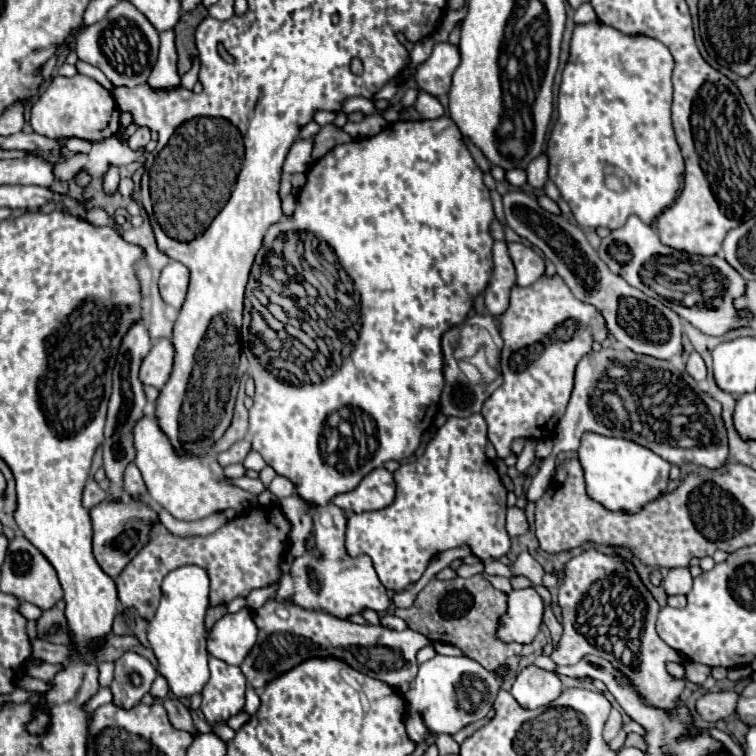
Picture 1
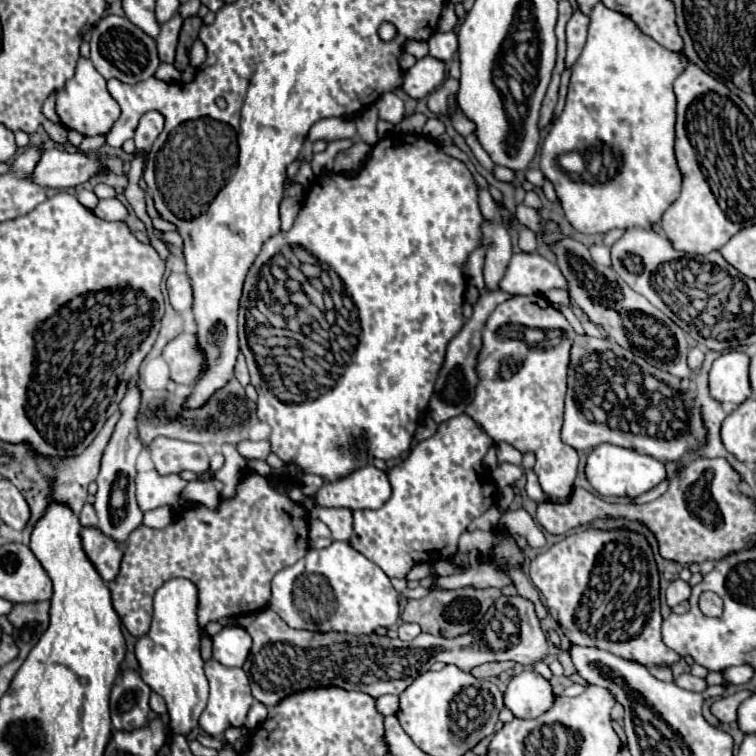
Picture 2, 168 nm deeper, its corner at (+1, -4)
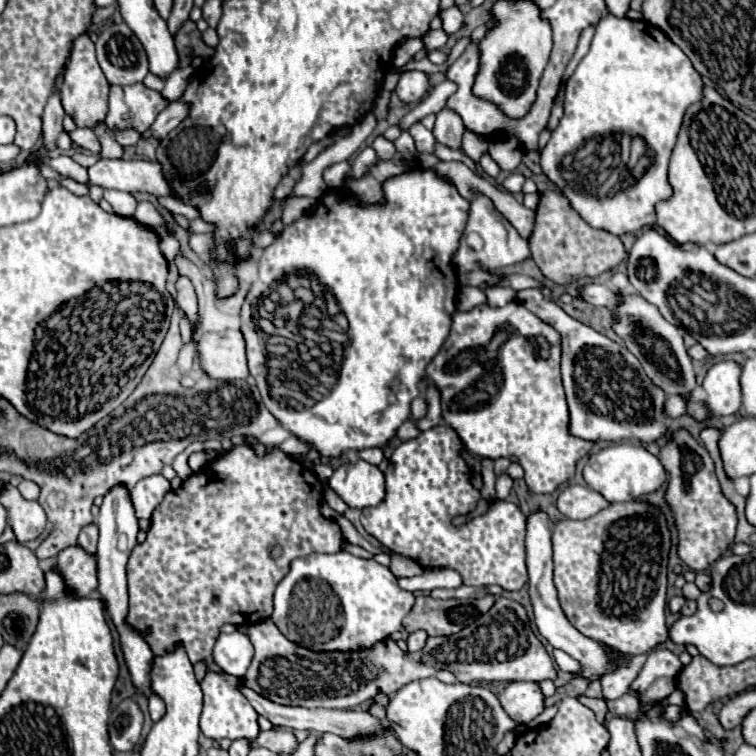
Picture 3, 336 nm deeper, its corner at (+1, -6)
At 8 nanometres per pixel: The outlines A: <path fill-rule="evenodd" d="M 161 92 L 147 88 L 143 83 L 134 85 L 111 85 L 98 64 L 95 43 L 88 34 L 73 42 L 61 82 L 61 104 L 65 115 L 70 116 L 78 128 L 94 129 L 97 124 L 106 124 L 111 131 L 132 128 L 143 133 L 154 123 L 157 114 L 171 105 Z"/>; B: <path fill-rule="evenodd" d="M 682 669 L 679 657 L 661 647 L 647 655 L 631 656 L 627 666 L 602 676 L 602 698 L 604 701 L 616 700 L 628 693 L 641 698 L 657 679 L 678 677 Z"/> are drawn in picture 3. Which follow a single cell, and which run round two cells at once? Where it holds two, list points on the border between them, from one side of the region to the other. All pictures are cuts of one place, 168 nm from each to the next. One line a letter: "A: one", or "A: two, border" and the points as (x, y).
A: two, border (110, 84), (108, 108), (103, 120), (104, 122)
B: two, border (647, 655), (636, 677), (629, 685), (629, 692)

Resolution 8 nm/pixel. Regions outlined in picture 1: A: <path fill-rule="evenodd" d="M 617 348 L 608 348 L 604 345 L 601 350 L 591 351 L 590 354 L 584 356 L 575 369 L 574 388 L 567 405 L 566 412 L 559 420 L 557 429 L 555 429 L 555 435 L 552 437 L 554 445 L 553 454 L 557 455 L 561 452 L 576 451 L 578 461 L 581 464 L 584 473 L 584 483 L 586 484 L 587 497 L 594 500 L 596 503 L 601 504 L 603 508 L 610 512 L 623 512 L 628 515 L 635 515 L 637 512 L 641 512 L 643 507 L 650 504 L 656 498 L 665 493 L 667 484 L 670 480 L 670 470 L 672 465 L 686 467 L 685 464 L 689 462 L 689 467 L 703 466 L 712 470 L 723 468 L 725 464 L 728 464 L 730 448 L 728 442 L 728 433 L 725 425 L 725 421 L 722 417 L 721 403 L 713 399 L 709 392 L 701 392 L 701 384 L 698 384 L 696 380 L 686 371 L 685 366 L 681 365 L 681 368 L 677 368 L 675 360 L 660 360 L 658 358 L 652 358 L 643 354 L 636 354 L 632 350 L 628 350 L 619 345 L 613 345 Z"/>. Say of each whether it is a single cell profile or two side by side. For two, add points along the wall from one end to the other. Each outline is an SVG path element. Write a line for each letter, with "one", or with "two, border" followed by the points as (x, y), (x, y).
A: two, border (576, 451), (580, 437), (586, 431), (594, 431), (632, 439), (671, 465)

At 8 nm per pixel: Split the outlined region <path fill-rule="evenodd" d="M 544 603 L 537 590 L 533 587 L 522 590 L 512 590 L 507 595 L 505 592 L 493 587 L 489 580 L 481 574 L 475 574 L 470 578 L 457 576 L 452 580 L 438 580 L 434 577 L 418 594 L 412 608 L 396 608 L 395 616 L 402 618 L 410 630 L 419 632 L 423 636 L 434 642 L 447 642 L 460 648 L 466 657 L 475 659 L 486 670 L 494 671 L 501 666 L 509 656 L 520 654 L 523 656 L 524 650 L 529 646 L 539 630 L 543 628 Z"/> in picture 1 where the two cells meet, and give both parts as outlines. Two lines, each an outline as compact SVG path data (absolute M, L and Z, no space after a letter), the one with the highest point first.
M481 574L470 578L457 576L452 580L434 577L418 594L412 608L396 608L395 616L402 618L410 630L419 632L434 642L447 642L460 648L466 657L475 659L486 670L494 671L509 656L523 656L525 645L506 642L497 637L502 617L507 612L508 595L493 587Z
M533 587L523 588L522 590L512 590L509 592L507 599L507 612L503 615L500 627L497 629L497 637L506 642L519 642L520 644L529 646L539 630L539 626L543 628L543 609L544 603L537 590Z

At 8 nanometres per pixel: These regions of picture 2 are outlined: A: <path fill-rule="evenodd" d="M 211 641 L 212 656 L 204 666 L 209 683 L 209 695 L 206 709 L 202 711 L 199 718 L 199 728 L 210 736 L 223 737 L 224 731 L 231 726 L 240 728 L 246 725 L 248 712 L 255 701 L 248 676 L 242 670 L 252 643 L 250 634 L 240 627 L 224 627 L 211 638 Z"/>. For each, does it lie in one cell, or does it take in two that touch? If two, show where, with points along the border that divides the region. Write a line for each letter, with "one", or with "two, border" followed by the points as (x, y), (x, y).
A: two, border (211, 659), (215, 659), (228, 667), (241, 668)

